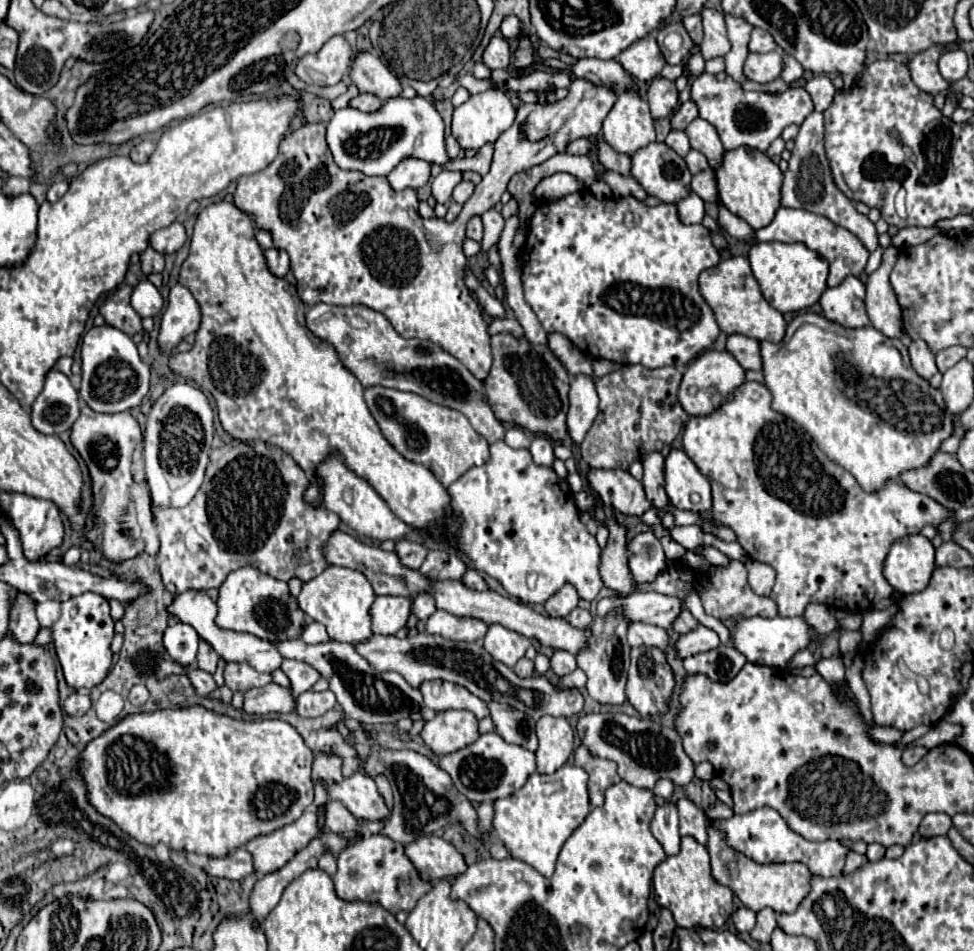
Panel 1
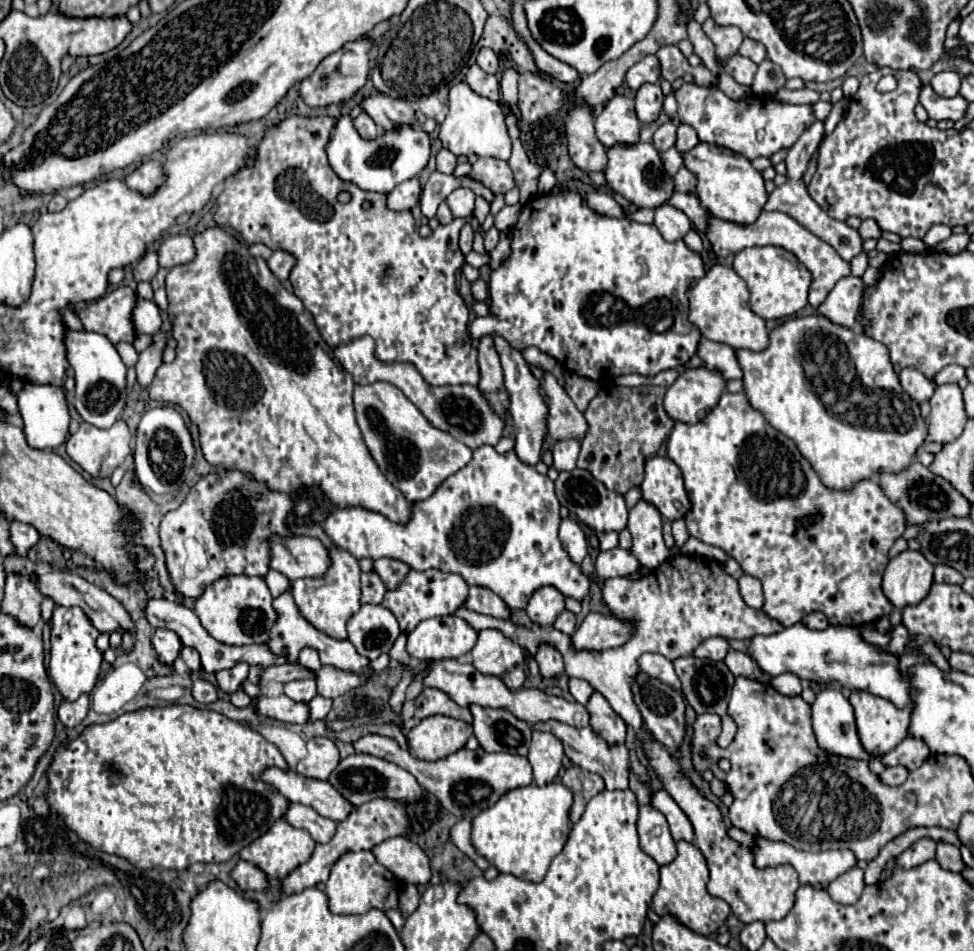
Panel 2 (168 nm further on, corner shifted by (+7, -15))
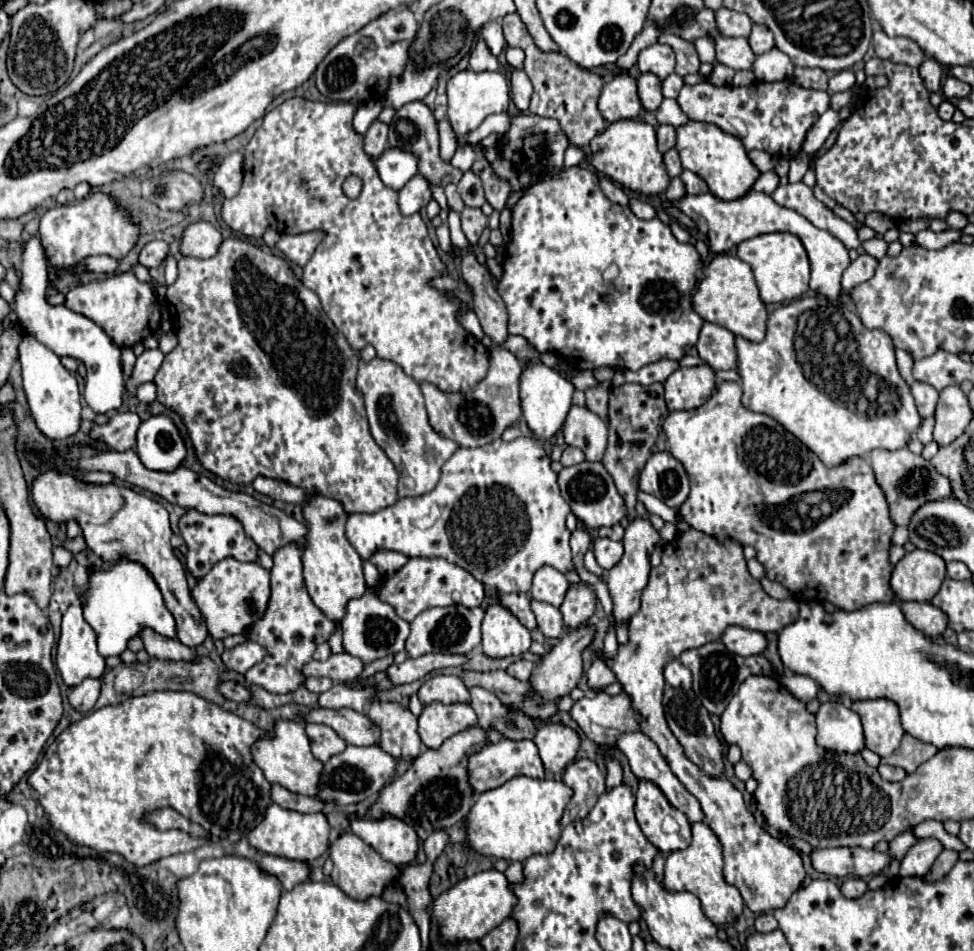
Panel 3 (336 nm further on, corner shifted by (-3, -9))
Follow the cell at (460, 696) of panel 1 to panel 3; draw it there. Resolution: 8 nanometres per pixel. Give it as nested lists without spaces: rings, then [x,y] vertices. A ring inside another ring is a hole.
[[[436,674],[430,676],[418,690],[418,698],[422,704],[430,702],[442,702],[442,704],[454,704],[454,702],[470,702],[468,688],[458,676],[446,676]]]

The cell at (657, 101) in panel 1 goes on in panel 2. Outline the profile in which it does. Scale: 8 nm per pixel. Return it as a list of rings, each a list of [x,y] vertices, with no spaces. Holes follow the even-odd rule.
[[[642,84],[636,92],[636,114],[642,124],[652,124],[662,112],[664,94],[658,84]]]

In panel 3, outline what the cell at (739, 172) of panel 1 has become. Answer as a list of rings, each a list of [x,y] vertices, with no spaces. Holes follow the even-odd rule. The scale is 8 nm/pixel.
[[[690,120],[684,126],[678,126],[676,128],[676,146],[674,148],[680,154],[682,168],[692,170],[702,180],[706,180],[710,192],[716,194],[718,198],[724,198],[724,200],[744,196],[752,188],[754,180],[760,174],[756,170],[756,166],[750,162],[742,142],[732,134],[724,134],[718,126],[712,126],[708,122]]]

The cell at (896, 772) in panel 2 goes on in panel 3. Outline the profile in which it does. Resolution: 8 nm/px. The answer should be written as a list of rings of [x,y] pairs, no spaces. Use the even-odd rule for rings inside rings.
[[[880,764],[880,766],[878,766],[878,774],[880,774],[884,780],[888,780],[888,782],[900,782],[900,780],[906,776],[906,772],[904,772],[902,768],[886,766],[886,764]]]

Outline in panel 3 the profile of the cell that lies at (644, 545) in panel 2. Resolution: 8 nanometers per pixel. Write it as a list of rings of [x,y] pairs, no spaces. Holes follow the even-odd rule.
[[[636,518],[626,528],[622,544],[624,544],[624,554],[622,554],[620,562],[612,570],[608,570],[608,576],[606,576],[606,584],[608,584],[608,590],[610,590],[612,604],[614,604],[612,606],[614,628],[618,628],[620,624],[628,624],[632,614],[636,614],[636,610],[640,610],[640,594],[642,594],[644,586],[648,584],[648,574],[652,570],[650,552],[654,550],[656,544],[660,544],[660,536],[658,536],[658,532],[652,528],[652,524],[648,520]]]

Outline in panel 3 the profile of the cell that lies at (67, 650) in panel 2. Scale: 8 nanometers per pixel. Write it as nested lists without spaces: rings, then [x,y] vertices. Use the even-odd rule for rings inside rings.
[[[82,604],[68,606],[66,614],[62,616],[62,632],[60,632],[60,640],[58,640],[56,666],[58,666],[60,676],[66,686],[78,686],[84,678],[100,678],[104,674],[106,662],[96,650],[96,634],[82,616]]]

